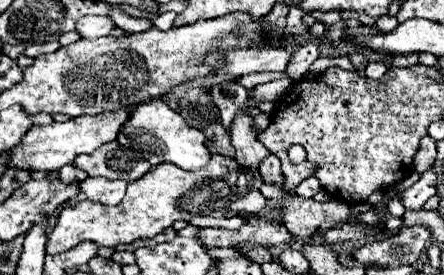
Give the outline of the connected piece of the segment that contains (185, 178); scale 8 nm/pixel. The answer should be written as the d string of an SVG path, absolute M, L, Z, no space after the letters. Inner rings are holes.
M212 155L208 165L202 169L196 169L196 171L184 171L172 163L156 165L144 177L140 177L128 185L124 201L120 201L120 205L116 205L116 207L100 205L100 203L94 203L88 199L62 207L62 211L58 213L56 225L54 225L52 233L48 235L46 255L58 255L62 251L68 251L74 245L78 245L80 241L92 241L98 247L116 247L120 243L132 243L136 239L154 237L154 235L162 233L166 227L170 227L178 219L188 221L190 217L196 217L196 215L222 217L226 211L236 211L238 215L260 213L266 205L266 199L260 193L260 185L262 185L262 177L258 171L252 173L250 169L242 169L234 159L228 159L224 155Z

